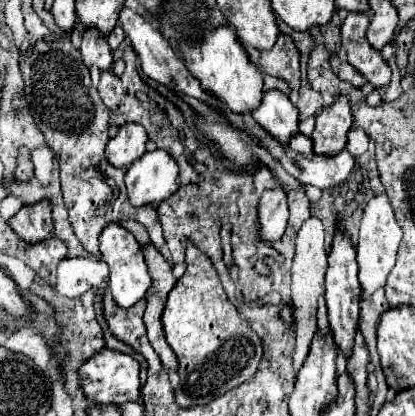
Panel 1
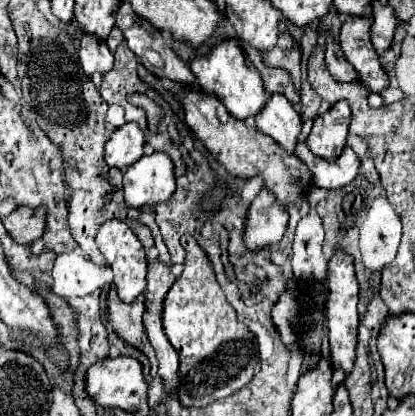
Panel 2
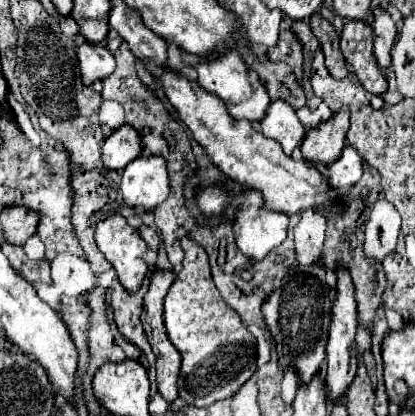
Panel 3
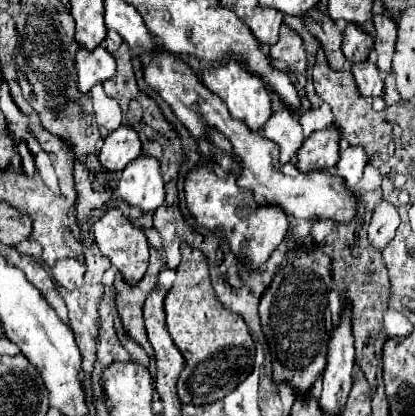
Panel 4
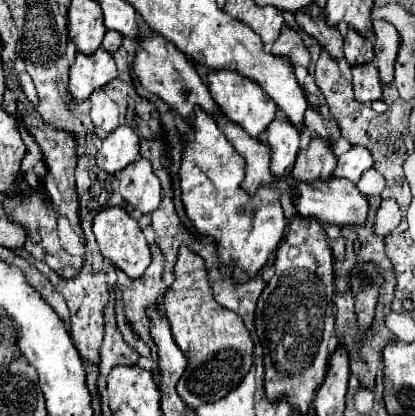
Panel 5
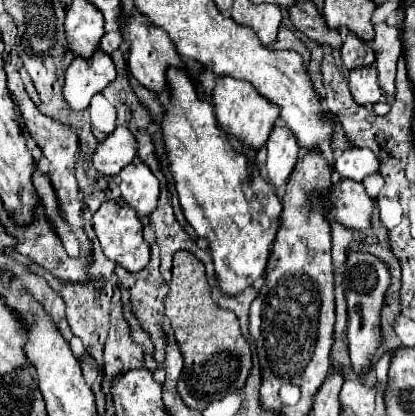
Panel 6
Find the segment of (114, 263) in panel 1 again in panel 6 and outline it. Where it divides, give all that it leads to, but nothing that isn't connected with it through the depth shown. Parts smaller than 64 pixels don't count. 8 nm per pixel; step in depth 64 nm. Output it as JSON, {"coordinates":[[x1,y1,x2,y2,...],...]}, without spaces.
{"coordinates":[[116,200,102,202,102,206,94,214,94,232,100,240,100,246,106,254,106,258,110,258,118,266,122,266,130,272,140,272,148,264,148,260,150,260,148,242,142,236,142,224,140,224,136,212,128,204,116,202]]}

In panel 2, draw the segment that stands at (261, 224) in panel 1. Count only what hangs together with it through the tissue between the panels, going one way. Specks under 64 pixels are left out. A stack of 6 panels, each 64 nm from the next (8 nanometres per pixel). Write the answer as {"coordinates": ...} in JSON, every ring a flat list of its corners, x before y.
{"coordinates":[[262,190,254,202,248,206,248,216,244,222,242,242,248,250,258,252,268,244,276,244,284,238,288,226,288,212,276,204,274,196]]}

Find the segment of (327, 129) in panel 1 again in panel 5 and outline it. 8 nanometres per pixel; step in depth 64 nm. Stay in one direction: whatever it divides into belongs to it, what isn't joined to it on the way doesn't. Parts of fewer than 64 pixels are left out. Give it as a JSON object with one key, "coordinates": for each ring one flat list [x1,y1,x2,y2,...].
{"coordinates":[[312,138,310,146,298,152,296,164,292,168,292,178,296,182,330,180,336,168,336,158,332,156,332,144,324,138]]}

